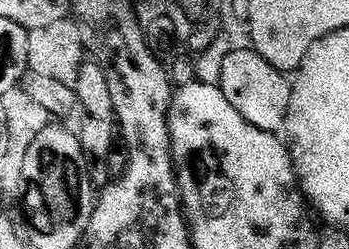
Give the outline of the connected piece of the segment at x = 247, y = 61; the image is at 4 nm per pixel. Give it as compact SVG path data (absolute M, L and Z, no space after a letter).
M237 46L223 64L221 93L243 114L251 126L264 132L280 133L286 127L289 118L289 107L293 97L293 85L290 77L279 71L267 58L263 58L252 47Z

